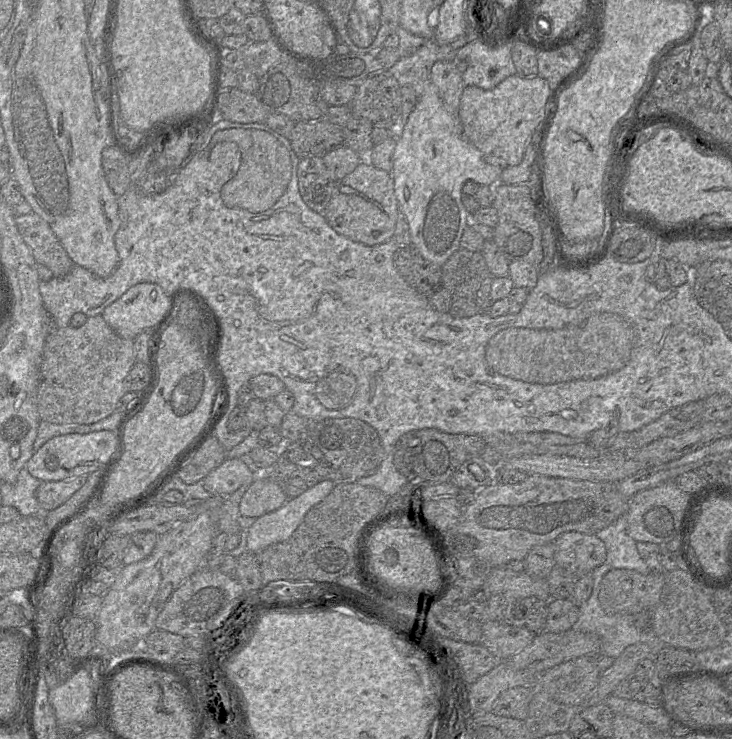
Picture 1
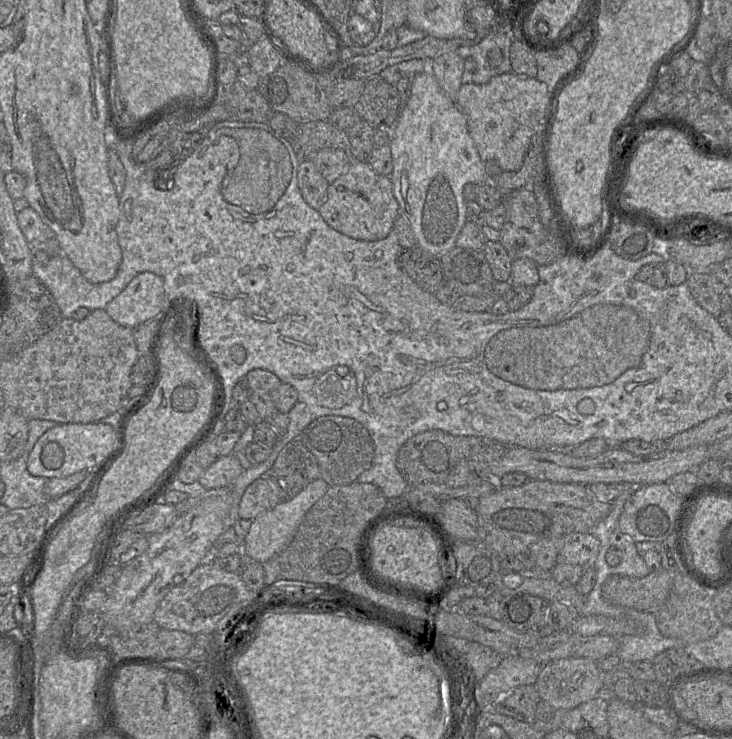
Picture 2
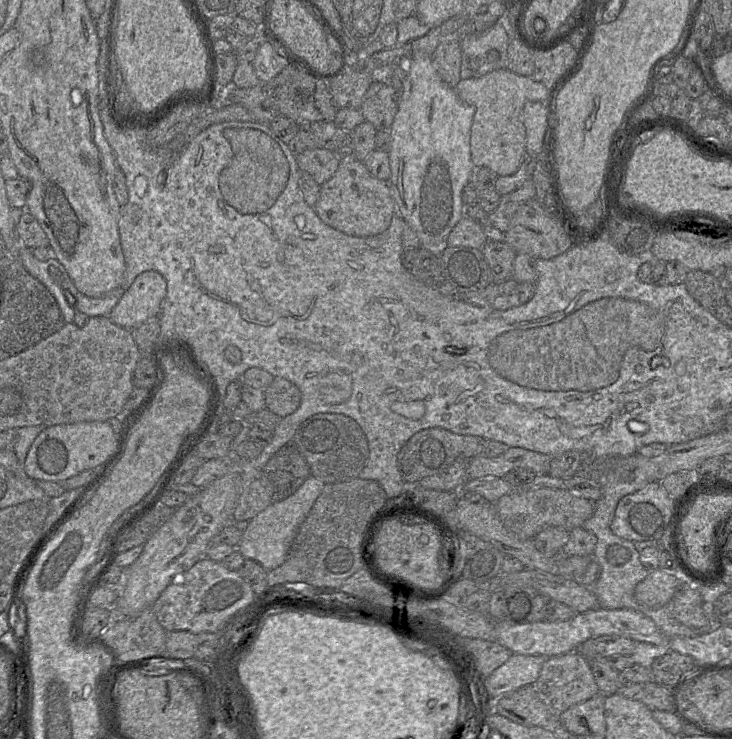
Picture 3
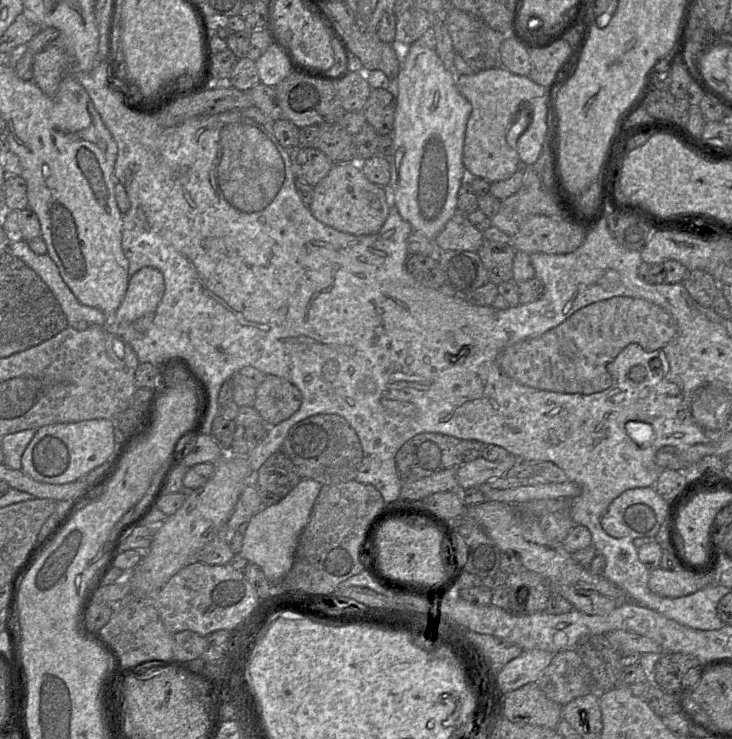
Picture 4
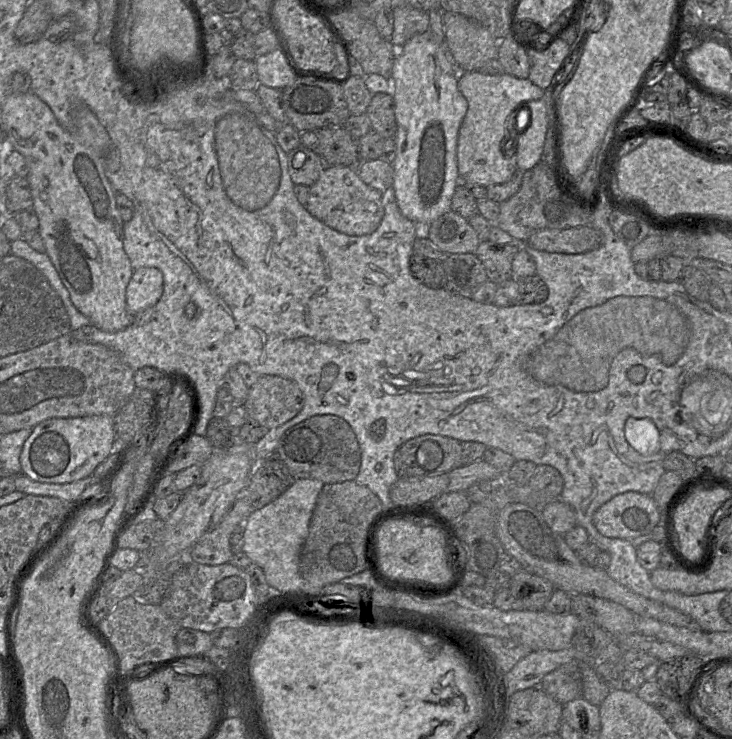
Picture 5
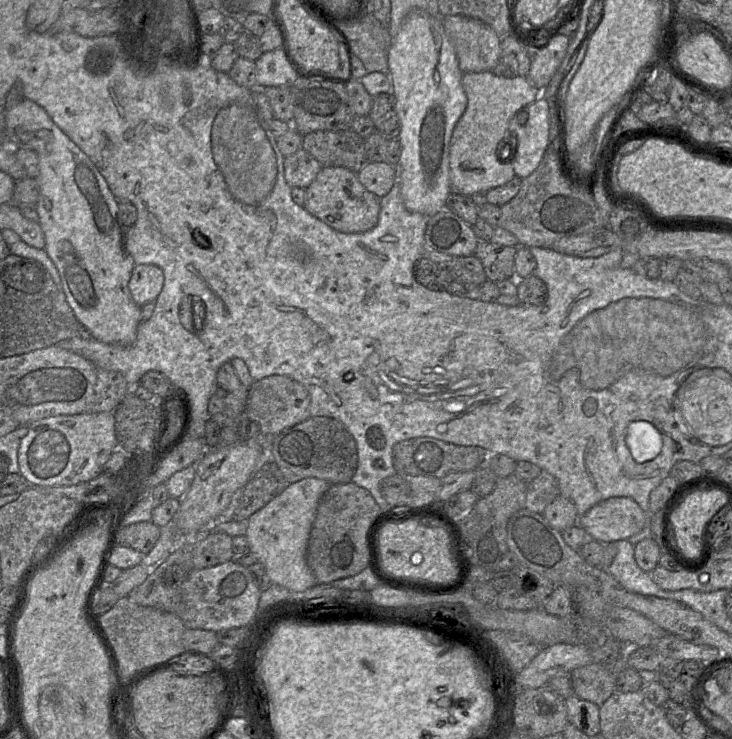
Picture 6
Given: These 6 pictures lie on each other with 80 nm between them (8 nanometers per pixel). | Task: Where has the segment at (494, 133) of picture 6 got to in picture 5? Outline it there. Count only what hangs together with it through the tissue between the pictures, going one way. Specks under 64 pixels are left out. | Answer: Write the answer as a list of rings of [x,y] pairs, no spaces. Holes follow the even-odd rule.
[[[480,71],[459,72],[458,86],[468,102],[468,109],[459,129],[457,141],[457,167],[460,181],[467,186],[480,185],[489,187],[491,185],[503,184],[509,181],[518,170],[516,146],[511,147],[506,143],[506,148],[515,155],[505,157],[501,151],[501,140],[504,136],[510,137],[507,132],[507,118],[513,110],[526,106],[527,103],[545,98],[545,90],[534,85],[528,78],[520,79],[507,73],[489,75]]]

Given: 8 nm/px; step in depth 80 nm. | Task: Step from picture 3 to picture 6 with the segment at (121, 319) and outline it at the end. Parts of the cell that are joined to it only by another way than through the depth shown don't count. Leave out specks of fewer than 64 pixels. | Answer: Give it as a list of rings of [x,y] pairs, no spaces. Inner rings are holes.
[[[138,264],[132,271],[128,288],[133,301],[142,307],[155,301],[164,284],[163,270],[154,264]]]

